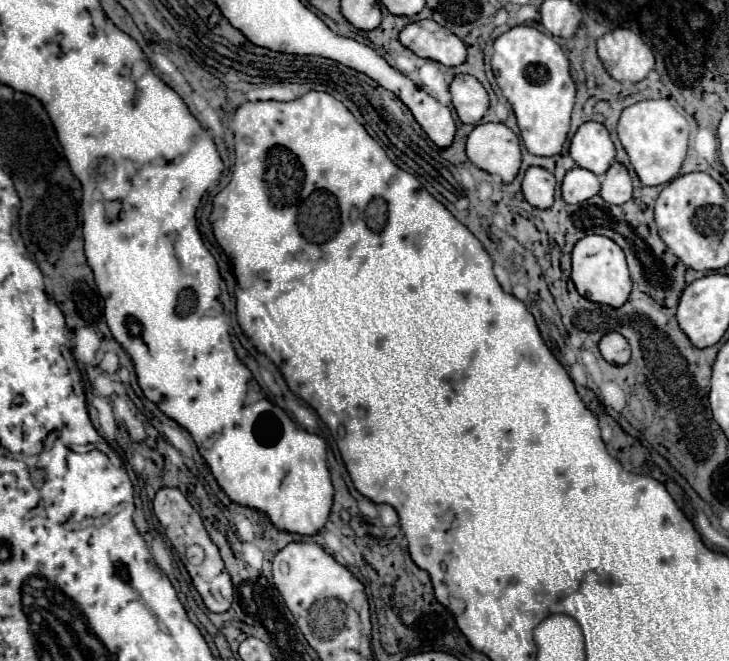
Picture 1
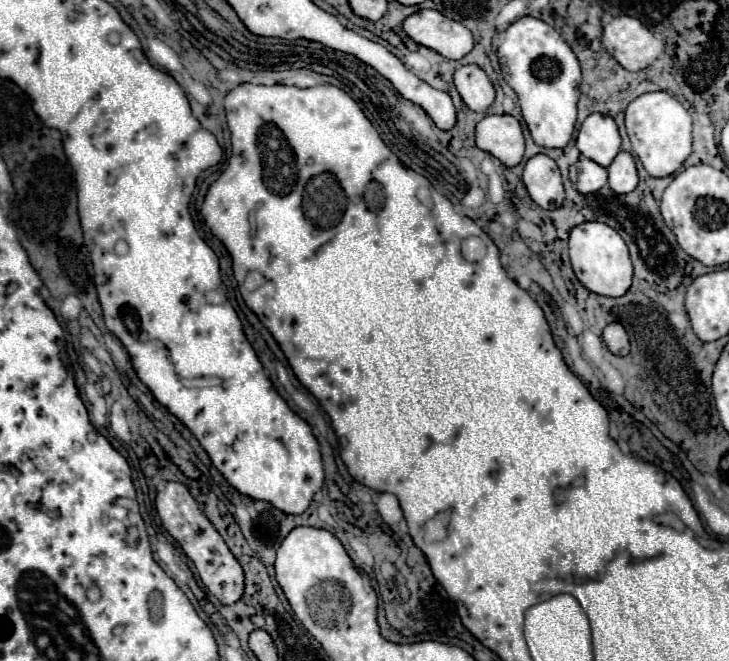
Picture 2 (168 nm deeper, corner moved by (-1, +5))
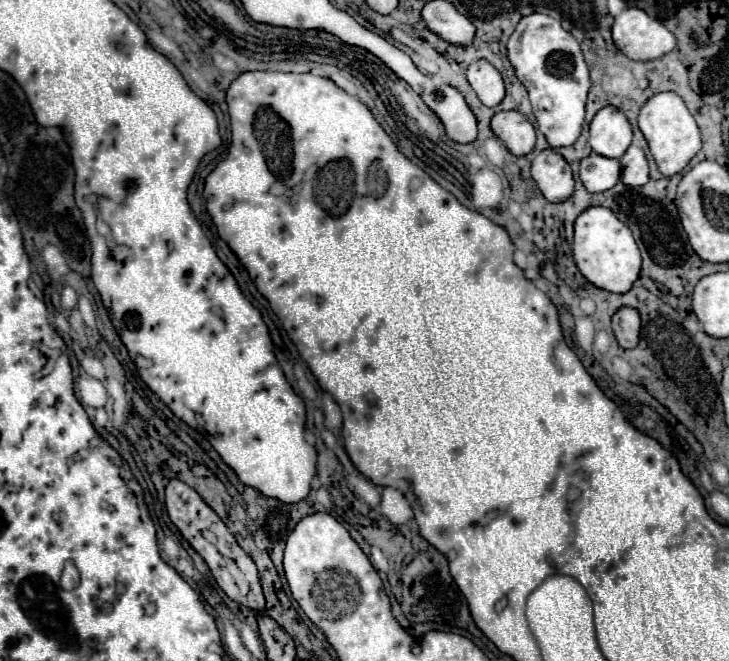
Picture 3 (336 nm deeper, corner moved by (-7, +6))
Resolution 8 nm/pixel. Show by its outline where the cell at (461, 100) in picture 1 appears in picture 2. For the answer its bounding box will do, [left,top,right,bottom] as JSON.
[454,65,494,111]

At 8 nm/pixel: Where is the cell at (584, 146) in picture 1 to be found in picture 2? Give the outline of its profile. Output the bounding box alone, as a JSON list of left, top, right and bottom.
[576,113,622,167]

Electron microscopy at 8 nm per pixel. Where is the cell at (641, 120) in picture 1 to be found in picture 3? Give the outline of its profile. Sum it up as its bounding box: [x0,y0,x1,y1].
[638,92,700,176]

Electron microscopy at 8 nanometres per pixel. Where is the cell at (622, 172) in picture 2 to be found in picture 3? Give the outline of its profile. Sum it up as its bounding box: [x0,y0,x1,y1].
[620,146,648,186]

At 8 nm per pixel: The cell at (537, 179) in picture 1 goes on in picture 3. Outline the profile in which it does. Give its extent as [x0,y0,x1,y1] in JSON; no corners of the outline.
[532,148,574,202]

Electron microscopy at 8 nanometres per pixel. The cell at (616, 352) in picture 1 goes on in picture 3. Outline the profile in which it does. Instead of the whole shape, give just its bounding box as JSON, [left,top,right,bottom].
[612,308,640,348]

